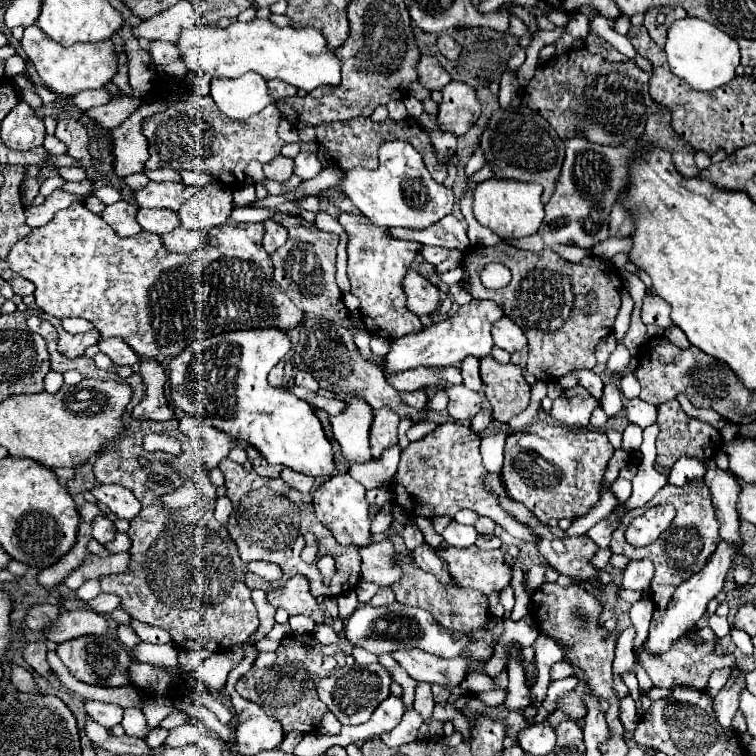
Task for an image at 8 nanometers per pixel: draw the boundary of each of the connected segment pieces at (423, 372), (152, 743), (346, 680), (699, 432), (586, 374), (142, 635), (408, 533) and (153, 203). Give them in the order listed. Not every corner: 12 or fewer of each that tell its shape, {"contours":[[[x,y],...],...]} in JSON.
{"contours":[[[414,368],[384,374],[398,392],[462,384],[460,368]],[[154,728],[146,736],[150,748],[164,744],[168,730]],[[376,662],[342,666],[318,682],[340,724],[364,724],[390,696]],[[676,400],[658,406],[656,462],[710,460],[720,432],[690,418]],[[578,370],[580,386],[600,402],[604,382],[592,370]],[[130,620],[142,642],[165,644],[172,641],[169,633],[158,626]],[[406,524],[402,537],[406,548],[413,551],[424,544],[414,524]],[[148,182],[134,192],[140,208],[176,212],[198,188],[182,182]]]}

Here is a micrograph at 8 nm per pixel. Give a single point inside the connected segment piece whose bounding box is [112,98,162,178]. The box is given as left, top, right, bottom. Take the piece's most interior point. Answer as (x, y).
(130, 149)

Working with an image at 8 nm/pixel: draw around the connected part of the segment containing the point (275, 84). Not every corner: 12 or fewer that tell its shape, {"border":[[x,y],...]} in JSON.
{"border":[[270,80],[272,100],[296,96],[296,88],[282,82]]}

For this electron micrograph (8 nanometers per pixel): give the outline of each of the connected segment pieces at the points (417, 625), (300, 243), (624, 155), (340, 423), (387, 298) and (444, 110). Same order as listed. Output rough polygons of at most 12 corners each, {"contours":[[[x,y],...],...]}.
{"contours":[[[358,606],[342,634],[376,656],[420,648],[456,658],[466,634],[424,608]],[[300,216],[270,256],[302,312],[334,320],[338,236]],[[564,138],[540,236],[592,248],[628,184],[630,148]],[[358,396],[330,416],[338,462],[364,464],[374,412]],[[342,212],[360,318],[390,342],[424,326],[402,278],[422,246]],[[464,82],[442,90],[438,124],[464,136],[480,116],[476,92]]]}

